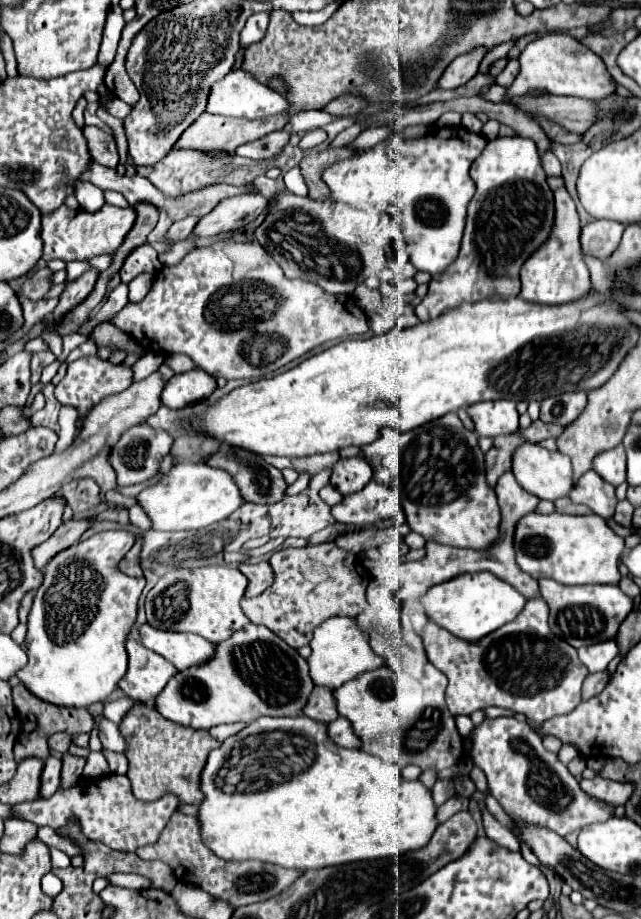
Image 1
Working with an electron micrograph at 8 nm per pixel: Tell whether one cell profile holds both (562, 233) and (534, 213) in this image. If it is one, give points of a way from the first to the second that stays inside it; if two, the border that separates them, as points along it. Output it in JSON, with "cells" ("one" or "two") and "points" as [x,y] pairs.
{"cells":"two","points":[[519,295],[521,268],[541,246],[545,245],[545,242],[549,241],[549,236],[551,236],[553,231],[555,221],[554,192]]}

